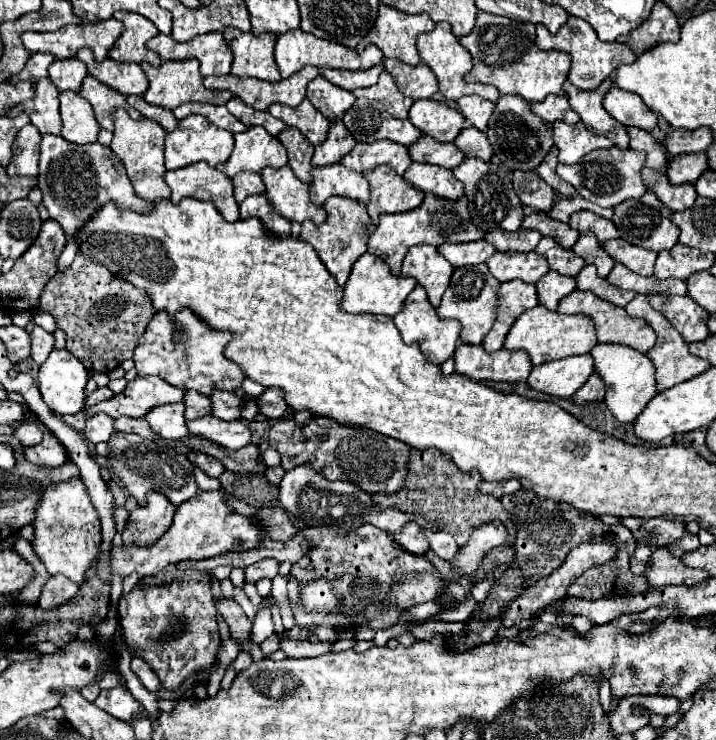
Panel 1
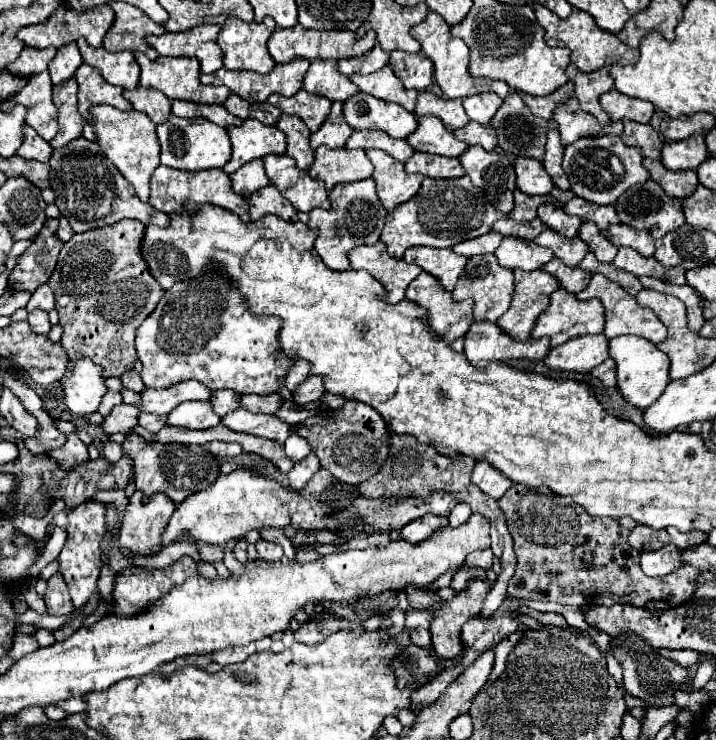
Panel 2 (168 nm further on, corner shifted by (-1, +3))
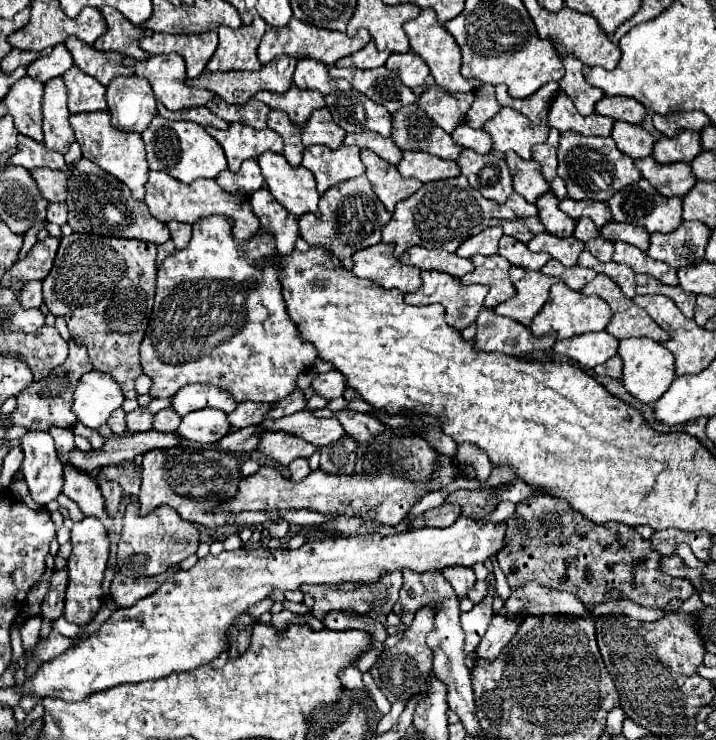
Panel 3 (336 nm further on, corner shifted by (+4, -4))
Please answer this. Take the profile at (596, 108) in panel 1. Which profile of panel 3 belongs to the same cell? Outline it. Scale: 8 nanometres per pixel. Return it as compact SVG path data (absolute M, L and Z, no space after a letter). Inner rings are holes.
M565 56L563 66L565 66L565 76L559 80L561 90L573 100L573 104L581 116L591 116L595 102L601 100L605 94L587 82L585 66L579 60L575 60L573 56Z

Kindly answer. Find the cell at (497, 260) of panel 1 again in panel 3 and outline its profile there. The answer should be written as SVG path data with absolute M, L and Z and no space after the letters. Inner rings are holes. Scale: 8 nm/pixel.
M503 236L499 240L499 256L507 258L513 266L525 268L525 270L541 270L551 256L547 256L545 252L529 252L529 248L525 244L521 244L519 240L511 240L511 236Z

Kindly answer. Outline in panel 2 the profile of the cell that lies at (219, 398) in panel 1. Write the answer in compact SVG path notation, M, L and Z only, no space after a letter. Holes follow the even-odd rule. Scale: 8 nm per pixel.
M278 393L272 395L244 395L240 399L242 407L252 413L276 413L282 405L282 397Z

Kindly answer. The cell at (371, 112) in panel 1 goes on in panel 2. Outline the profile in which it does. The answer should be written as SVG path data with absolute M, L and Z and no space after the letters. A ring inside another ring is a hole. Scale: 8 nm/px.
M360 91L344 101L344 119L356 131L376 129L396 139L406 139L418 127L414 113L408 113L392 101L382 101Z

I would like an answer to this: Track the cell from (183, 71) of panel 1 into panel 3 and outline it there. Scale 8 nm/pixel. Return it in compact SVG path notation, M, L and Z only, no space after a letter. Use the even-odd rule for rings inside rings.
M179 54L151 56L143 62L135 58L125 58L125 64L133 66L137 76L149 80L157 100L161 100L169 110L205 106L215 96L211 90L189 88L185 84L187 68Z

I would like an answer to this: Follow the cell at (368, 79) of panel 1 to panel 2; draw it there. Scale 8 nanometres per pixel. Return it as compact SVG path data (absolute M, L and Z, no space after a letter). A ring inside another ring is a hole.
M376 43L362 57L340 59L338 61L338 67L340 67L340 73L344 73L344 75L352 75L352 73L374 73L374 71L382 69L384 65L388 65L388 59L390 59L390 53L382 51L380 45Z

